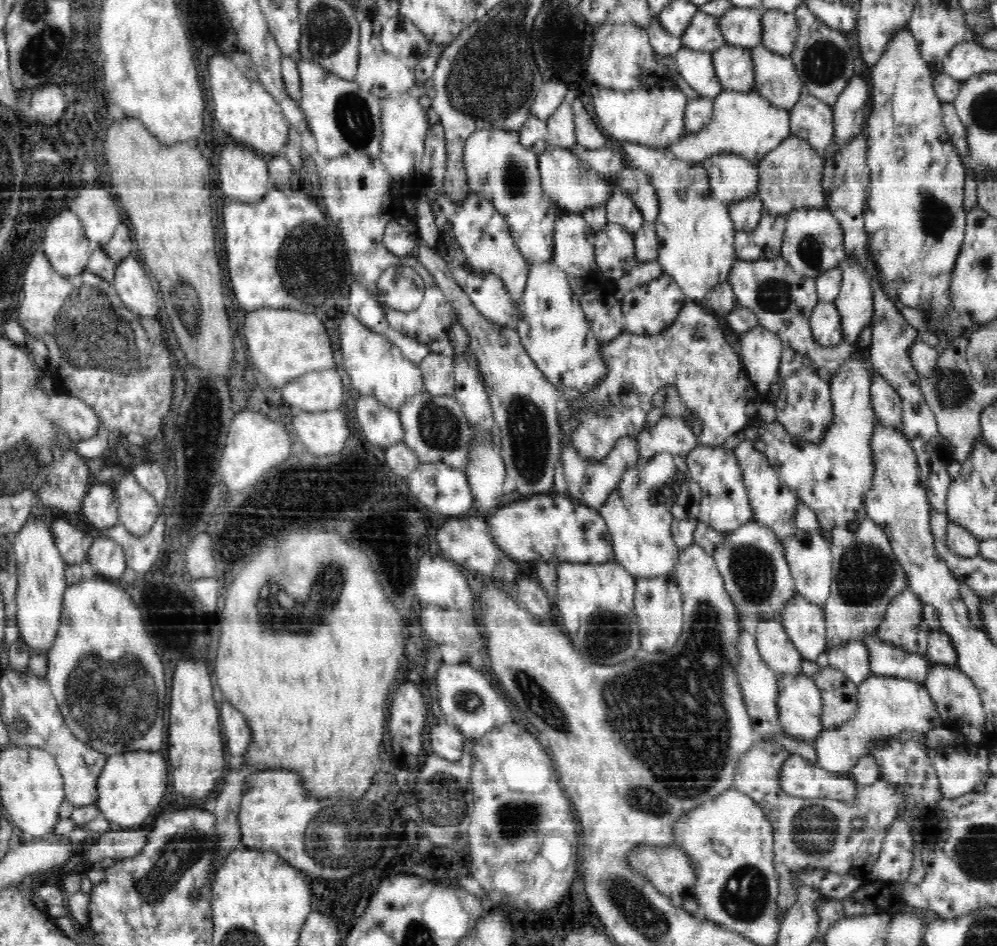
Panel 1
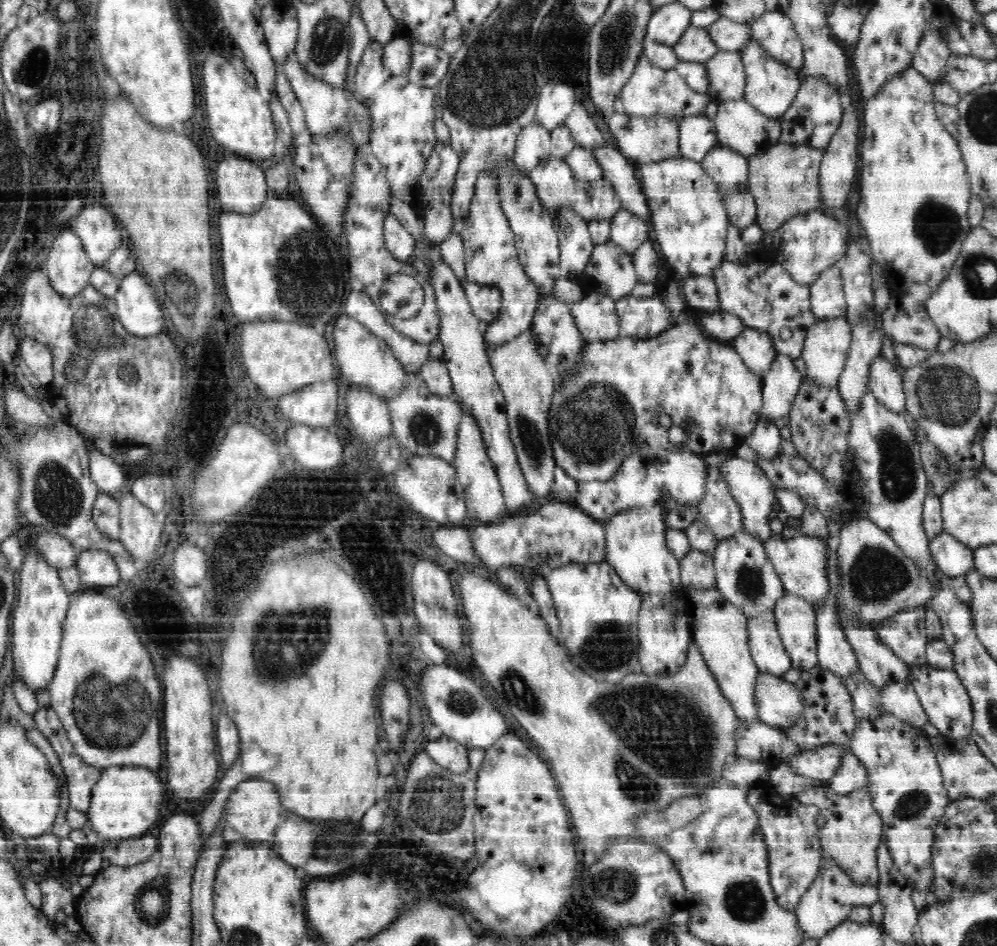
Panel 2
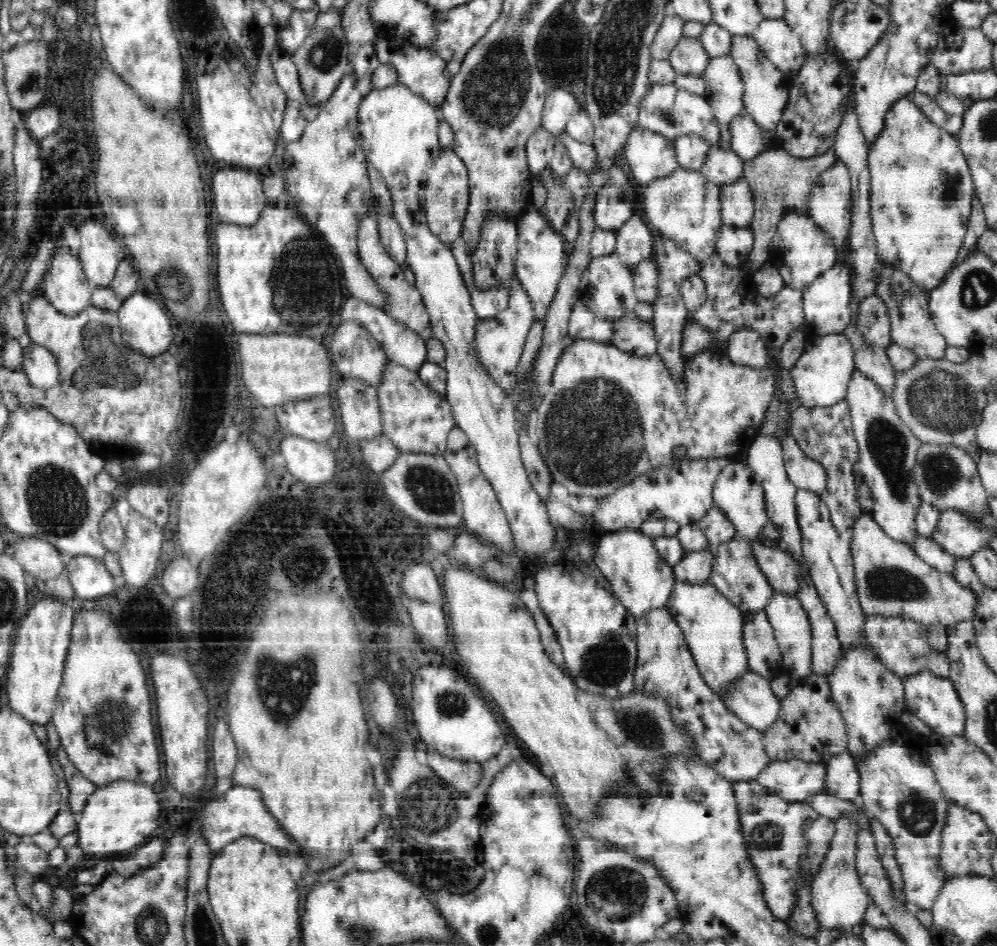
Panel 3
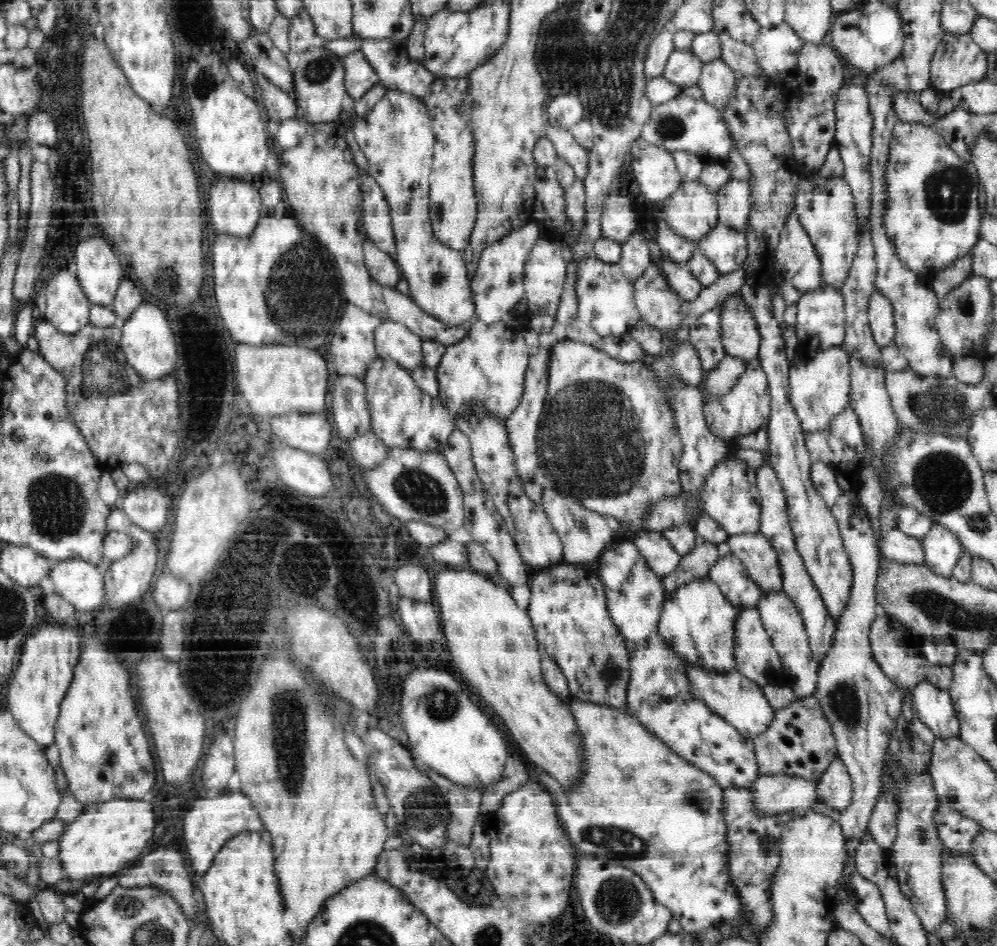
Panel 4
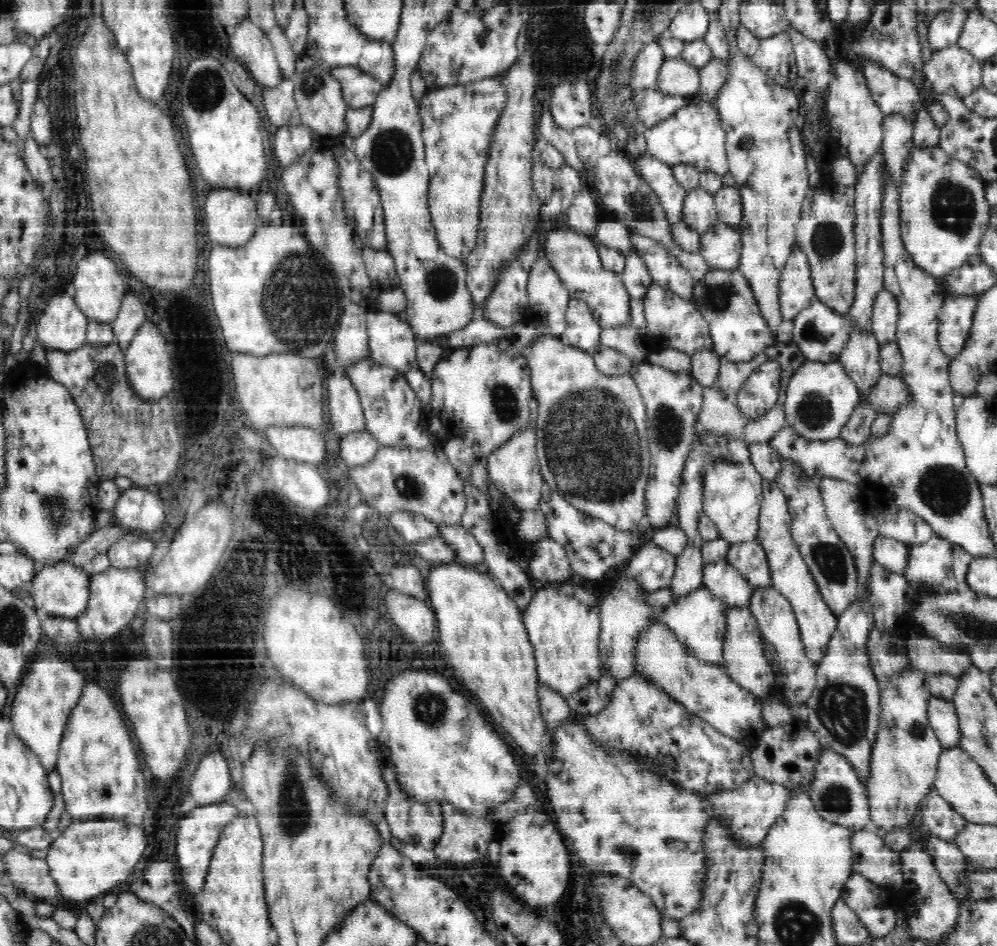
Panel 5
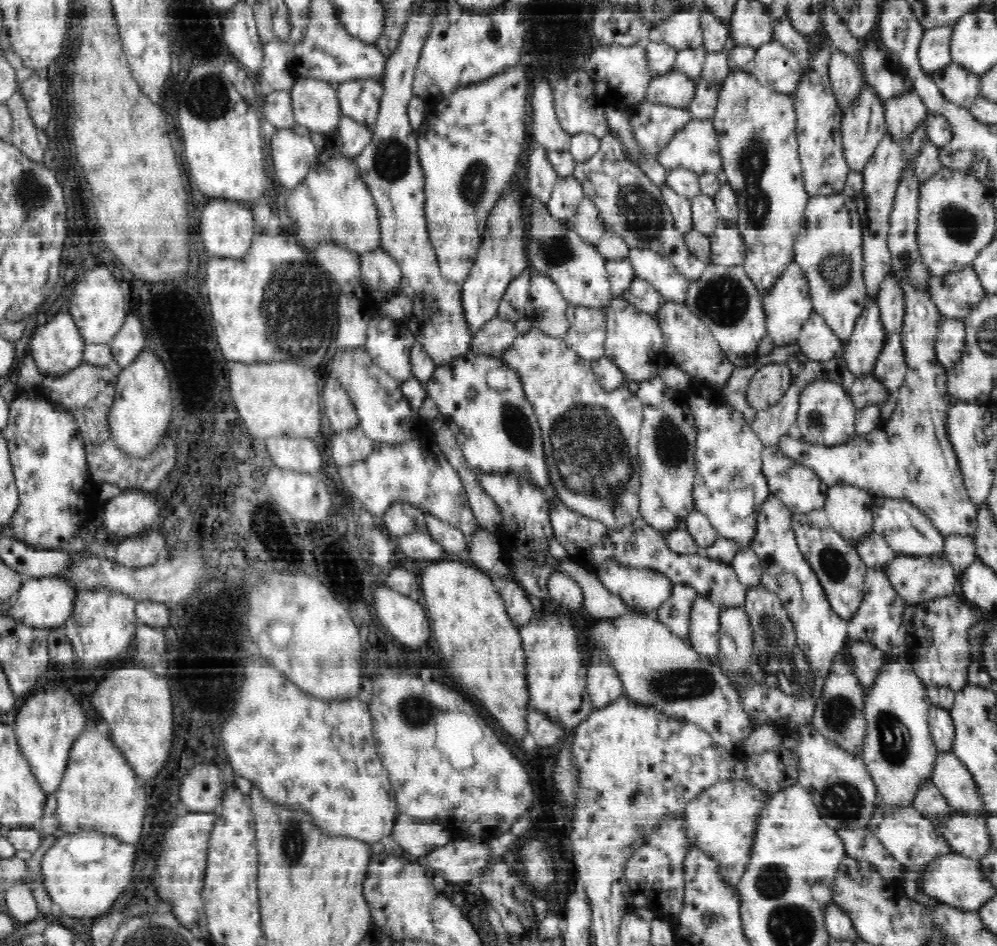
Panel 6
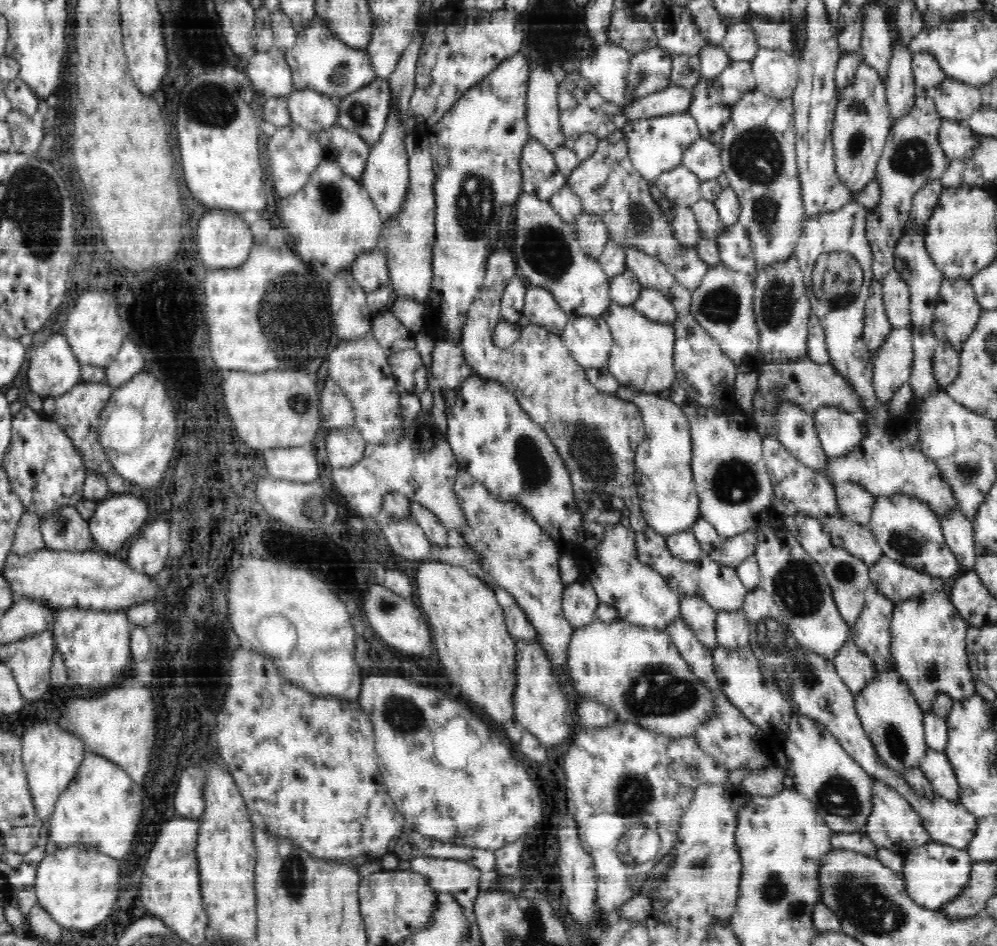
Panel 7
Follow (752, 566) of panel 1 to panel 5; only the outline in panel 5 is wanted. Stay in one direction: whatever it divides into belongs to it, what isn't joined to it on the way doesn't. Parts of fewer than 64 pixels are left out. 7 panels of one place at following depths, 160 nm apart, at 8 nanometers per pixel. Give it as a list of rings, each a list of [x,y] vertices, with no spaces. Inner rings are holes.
[[[727,560],[705,566],[703,585],[729,607],[748,607],[756,589]]]

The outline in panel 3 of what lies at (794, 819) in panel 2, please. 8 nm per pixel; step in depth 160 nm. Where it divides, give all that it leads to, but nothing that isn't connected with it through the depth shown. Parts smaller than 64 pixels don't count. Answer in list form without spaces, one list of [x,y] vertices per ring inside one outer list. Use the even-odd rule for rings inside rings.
[[[734,781],[732,784],[737,816],[740,817],[744,848],[756,872],[764,897],[772,915],[785,922],[794,908],[793,890],[799,877],[799,864],[803,861],[803,836],[801,832],[814,822],[817,813],[808,802],[781,800],[758,781]]]

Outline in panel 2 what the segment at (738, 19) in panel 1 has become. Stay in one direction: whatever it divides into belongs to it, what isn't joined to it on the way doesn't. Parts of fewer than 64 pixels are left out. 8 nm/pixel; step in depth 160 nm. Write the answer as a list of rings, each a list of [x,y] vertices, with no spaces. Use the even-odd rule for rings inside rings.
[[[720,18],[715,24],[707,27],[709,40],[720,51],[740,51],[748,44],[751,27],[738,25],[726,18]]]

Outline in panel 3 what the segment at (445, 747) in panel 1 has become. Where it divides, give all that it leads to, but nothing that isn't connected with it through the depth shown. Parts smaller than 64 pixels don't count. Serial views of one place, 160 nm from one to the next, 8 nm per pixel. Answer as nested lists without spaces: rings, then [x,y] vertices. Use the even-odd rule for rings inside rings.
[[[438,753],[427,754],[427,765],[434,769],[436,775],[440,775],[447,785],[454,786],[458,791],[472,790],[480,780],[481,765],[474,762],[462,762],[449,760]]]

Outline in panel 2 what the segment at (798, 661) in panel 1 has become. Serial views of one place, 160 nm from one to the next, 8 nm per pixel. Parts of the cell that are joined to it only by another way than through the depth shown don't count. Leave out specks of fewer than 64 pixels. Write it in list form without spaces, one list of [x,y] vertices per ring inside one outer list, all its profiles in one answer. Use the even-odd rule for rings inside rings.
[[[774,614],[747,618],[748,644],[757,668],[762,673],[782,677],[792,669],[792,661],[781,644]]]

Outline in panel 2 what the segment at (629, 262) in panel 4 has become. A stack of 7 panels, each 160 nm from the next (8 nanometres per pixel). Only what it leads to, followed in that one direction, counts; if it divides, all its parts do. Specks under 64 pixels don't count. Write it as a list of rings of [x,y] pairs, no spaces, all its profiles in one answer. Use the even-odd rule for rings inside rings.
[[[624,208],[614,214],[609,224],[611,227],[611,237],[609,239],[613,244],[622,248],[622,251],[631,255],[648,238],[652,238],[650,224]]]

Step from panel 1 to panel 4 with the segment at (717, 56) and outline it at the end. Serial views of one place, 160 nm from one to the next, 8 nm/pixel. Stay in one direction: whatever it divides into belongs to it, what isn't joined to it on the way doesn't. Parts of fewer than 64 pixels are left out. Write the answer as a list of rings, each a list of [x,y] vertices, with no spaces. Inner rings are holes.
[[[721,58],[703,63],[698,84],[702,90],[703,99],[723,113],[725,104],[734,94],[737,75]]]

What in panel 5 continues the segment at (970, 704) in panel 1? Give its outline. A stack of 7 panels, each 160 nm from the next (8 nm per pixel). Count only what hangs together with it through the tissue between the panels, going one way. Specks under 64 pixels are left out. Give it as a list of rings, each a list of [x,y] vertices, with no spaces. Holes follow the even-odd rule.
[[[932,696],[927,713],[930,726],[934,729],[943,748],[958,747],[961,734],[959,718],[953,702],[942,701],[940,697]]]

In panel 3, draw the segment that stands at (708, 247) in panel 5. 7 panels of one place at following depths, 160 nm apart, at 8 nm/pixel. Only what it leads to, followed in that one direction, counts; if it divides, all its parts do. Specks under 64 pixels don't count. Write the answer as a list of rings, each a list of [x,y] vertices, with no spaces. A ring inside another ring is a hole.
[[[723,225],[716,238],[716,254],[730,267],[741,267],[753,248],[753,231],[748,227]]]

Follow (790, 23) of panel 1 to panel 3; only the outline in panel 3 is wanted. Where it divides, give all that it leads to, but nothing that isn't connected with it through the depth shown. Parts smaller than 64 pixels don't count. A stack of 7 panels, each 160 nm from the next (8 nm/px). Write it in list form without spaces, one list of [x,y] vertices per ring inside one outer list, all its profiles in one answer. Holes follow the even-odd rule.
[[[783,19],[762,20],[752,36],[768,60],[785,74],[796,74],[807,58],[798,35]]]

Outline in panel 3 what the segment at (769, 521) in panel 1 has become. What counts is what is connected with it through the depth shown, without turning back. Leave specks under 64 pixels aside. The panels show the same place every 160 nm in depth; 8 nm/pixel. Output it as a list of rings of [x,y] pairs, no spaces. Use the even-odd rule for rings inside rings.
[[[732,459],[732,462],[718,474],[718,478],[713,487],[712,499],[714,505],[728,517],[728,521],[736,527],[736,535],[747,538],[751,542],[766,541],[762,530],[768,522],[768,515],[765,509],[764,490],[761,489],[760,482],[753,471],[745,462]]]

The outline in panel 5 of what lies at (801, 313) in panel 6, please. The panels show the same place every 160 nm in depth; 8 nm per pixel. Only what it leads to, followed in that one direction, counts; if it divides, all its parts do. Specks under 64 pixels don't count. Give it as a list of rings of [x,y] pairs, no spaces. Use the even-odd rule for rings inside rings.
[[[795,245],[783,266],[777,291],[781,320],[794,320],[798,313],[811,304],[815,296],[808,261]]]

